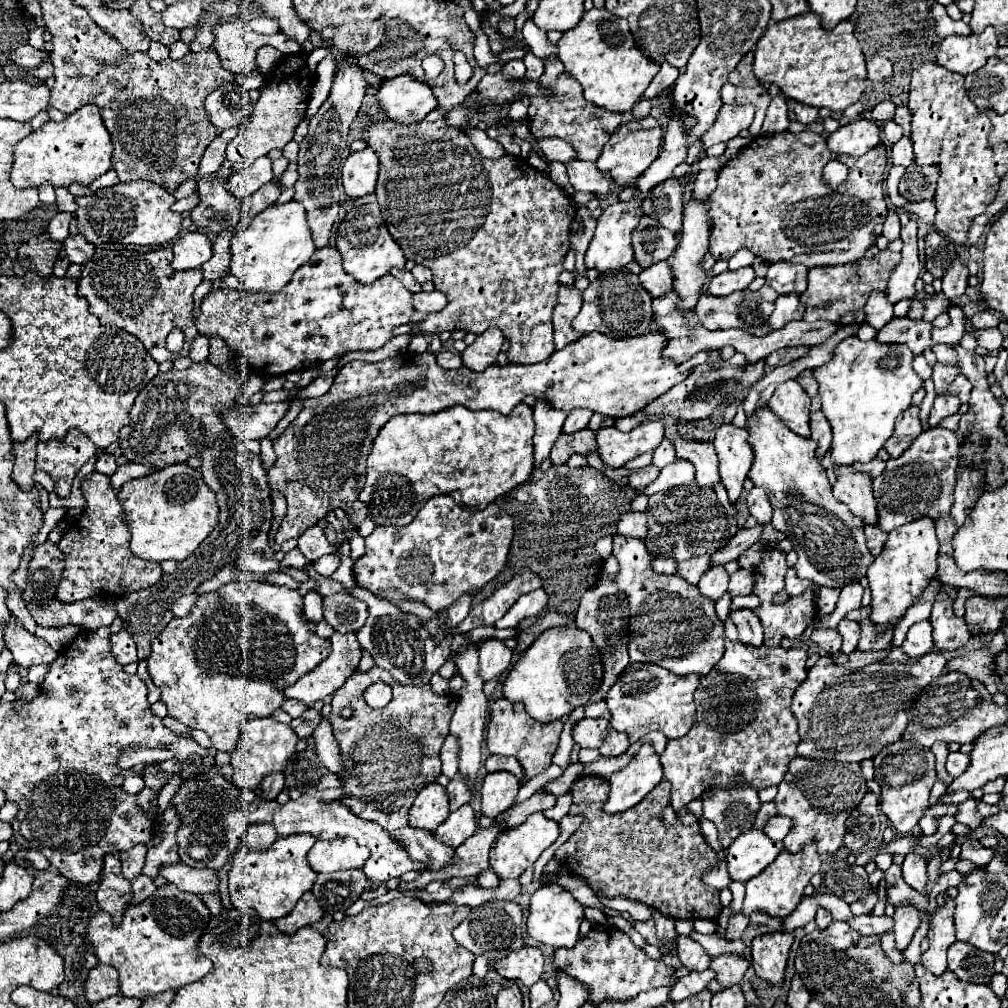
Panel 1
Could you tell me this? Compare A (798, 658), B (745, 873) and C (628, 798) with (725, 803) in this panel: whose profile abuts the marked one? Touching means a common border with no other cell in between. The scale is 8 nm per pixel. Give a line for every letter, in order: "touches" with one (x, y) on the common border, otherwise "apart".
A: touches (729, 790)
B: touches (737, 836)
C: apart

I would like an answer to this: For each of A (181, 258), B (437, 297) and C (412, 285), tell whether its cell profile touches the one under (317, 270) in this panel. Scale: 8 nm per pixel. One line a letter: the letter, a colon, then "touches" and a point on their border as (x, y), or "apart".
A: apart
B: touches (412, 302)
C: touches (401, 282)

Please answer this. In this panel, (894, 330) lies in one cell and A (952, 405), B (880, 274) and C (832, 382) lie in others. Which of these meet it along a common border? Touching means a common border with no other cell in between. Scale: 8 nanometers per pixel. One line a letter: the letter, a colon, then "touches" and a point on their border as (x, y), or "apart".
A: apart
B: apart
C: touches (897, 342)

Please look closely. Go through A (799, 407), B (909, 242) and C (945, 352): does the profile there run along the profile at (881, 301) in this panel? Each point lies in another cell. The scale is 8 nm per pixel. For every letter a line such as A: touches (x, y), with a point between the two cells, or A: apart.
A: apart
B: touches (888, 298)
C: apart

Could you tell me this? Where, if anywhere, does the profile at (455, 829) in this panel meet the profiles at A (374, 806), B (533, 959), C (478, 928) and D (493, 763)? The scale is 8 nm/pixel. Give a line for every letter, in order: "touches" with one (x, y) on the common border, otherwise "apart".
A: touches (442, 842)
B: apart
C: apart
D: apart

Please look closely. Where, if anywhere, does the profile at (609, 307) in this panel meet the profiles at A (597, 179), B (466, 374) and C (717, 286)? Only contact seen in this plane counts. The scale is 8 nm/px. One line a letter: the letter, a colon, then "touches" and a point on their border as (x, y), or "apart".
A: apart
B: touches (611, 337)
C: apart

